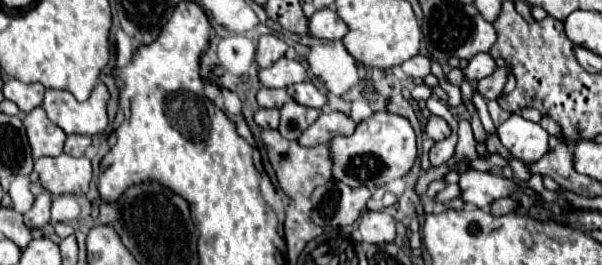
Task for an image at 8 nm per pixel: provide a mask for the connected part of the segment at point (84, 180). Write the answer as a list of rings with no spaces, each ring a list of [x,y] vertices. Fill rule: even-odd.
[[[61,154],[57,158],[39,158],[35,160],[35,170],[41,176],[41,186],[51,194],[85,194],[89,190],[91,174],[93,174],[91,162],[85,156],[73,158],[67,154]]]

